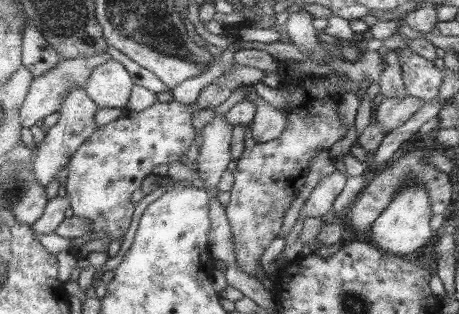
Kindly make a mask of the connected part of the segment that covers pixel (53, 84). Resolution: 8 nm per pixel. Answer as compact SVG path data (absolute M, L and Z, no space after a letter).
M107 52L103 54L95 54L95 56L89 56L89 58L73 58L73 60L61 60L53 70L49 70L49 74L43 74L39 78L35 78L31 84L29 84L29 92L19 108L19 124L21 128L29 128L33 124L39 124L45 116L53 114L53 112L59 112L59 106L65 98L65 94L69 92L71 84L75 82L75 86L83 88L83 84L87 82L87 78L91 76L91 70L99 64L103 64L105 60L109 60L111 56Z

